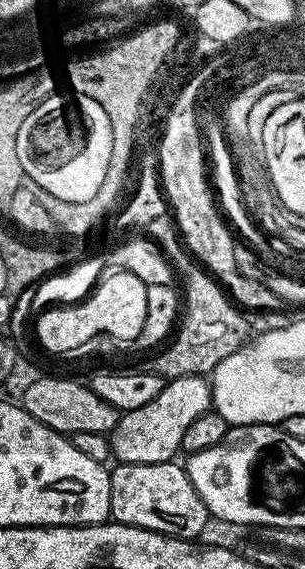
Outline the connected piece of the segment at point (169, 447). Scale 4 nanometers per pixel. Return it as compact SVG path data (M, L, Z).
M186 376L164 383L161 394L153 398L153 402L145 402L145 406L137 406L137 410L122 413L117 426L109 433L112 457L121 464L166 464L176 459L175 452L181 449L181 437L186 428L193 423L193 418L201 418L212 407L211 385L202 376Z

